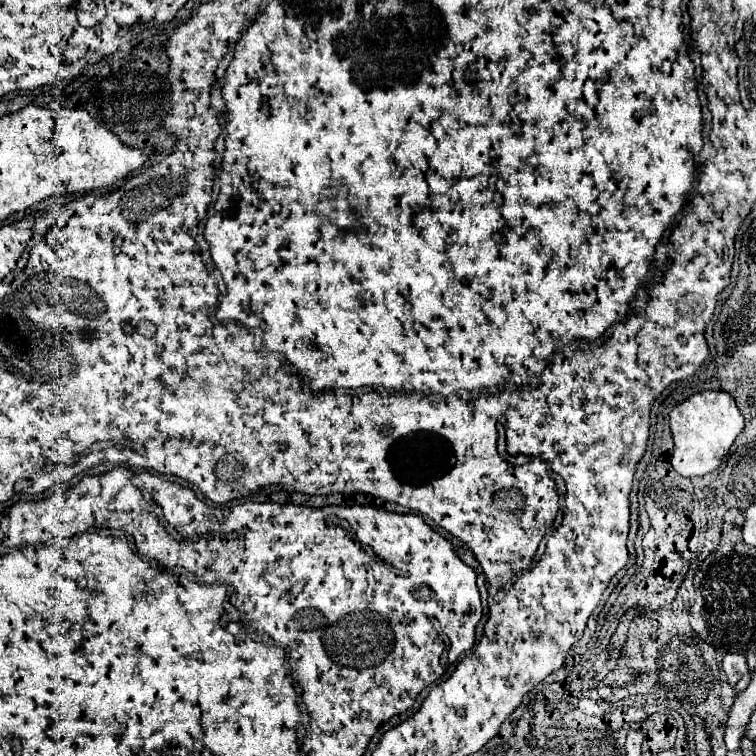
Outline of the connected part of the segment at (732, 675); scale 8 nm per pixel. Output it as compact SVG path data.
M726 654L722 660L722 670L728 676L728 684L736 684L746 672L746 658L742 654Z

